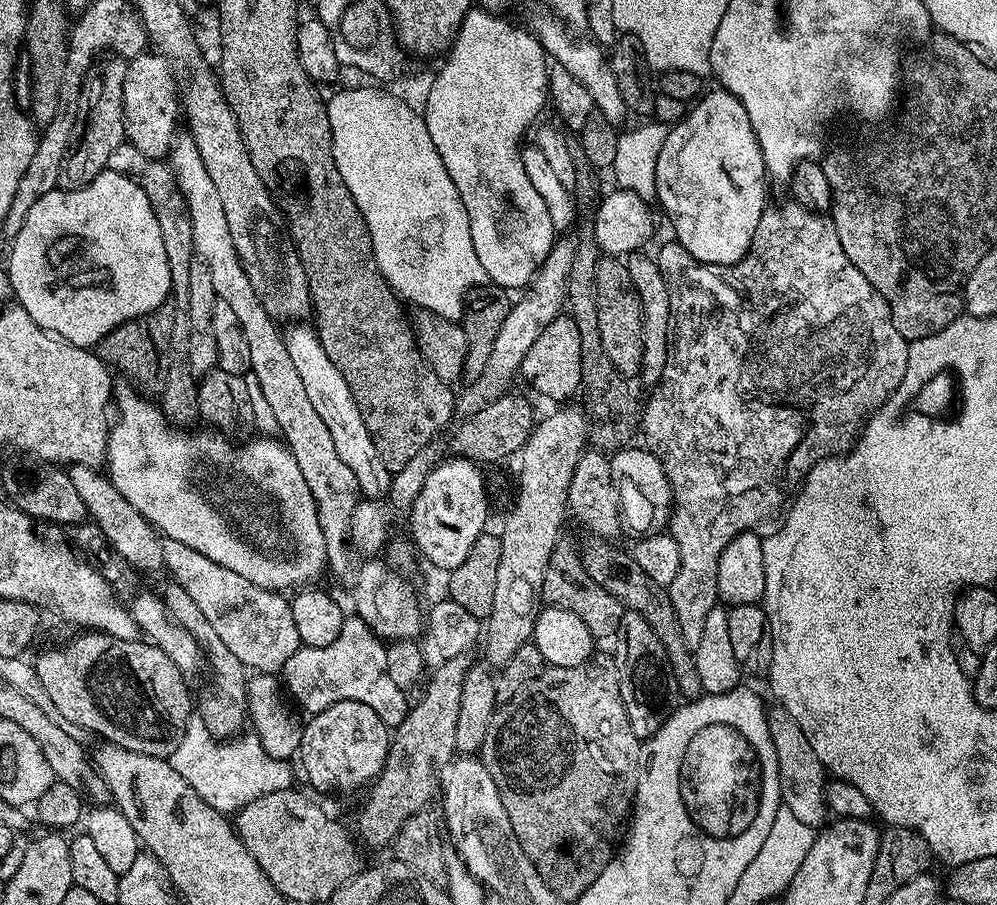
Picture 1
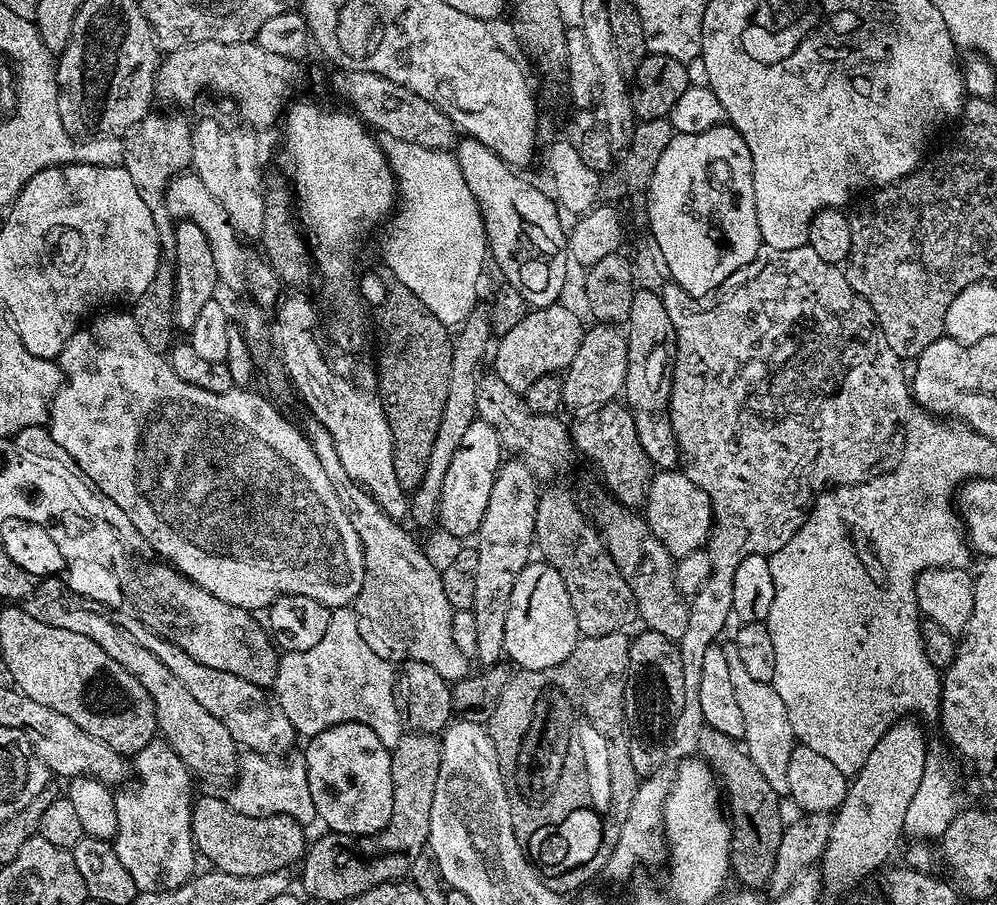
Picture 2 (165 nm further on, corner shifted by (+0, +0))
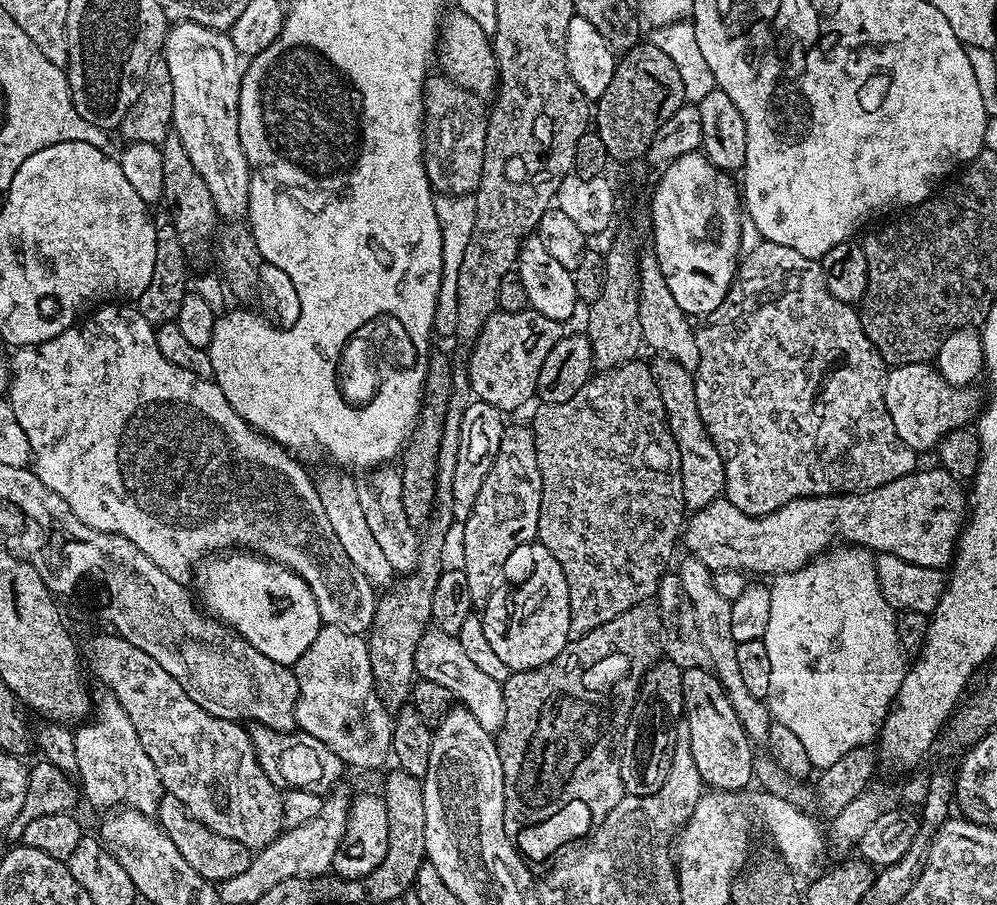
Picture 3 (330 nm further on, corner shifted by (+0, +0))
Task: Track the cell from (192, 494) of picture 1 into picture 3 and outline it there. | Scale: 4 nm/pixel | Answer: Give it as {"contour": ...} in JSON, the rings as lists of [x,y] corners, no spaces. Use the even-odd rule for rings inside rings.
{"contour":[[[109,302],[85,315],[62,334],[46,342],[15,349],[10,356],[10,372],[12,377],[6,399],[12,405],[14,418],[18,418],[18,423],[22,425],[30,442],[31,467],[45,486],[70,506],[70,510],[82,524],[99,532],[130,538],[130,542],[134,542],[134,546],[138,546],[138,550],[142,550],[142,554],[146,554],[146,558],[150,558],[154,566],[162,566],[162,570],[166,570],[170,578],[181,582],[187,581],[187,576],[189,575],[189,579],[193,575],[194,566],[199,565],[209,554],[220,554],[225,550],[247,550],[264,557],[265,560],[278,562],[301,576],[306,586],[310,586],[314,602],[318,602],[318,614],[325,625],[341,627],[354,635],[367,633],[371,628],[378,603],[374,585],[365,578],[362,570],[358,570],[358,566],[354,566],[354,562],[350,562],[346,550],[342,550],[342,542],[338,542],[338,534],[334,534],[334,526],[330,526],[330,518],[326,518],[322,498],[318,498],[315,479],[311,475],[308,477],[307,470],[292,457],[295,455],[289,449],[251,428],[237,414],[234,406],[226,402],[226,394],[222,394],[215,379],[198,378],[198,374],[190,374],[190,370],[182,370],[182,366],[166,362],[162,350],[158,350],[156,328],[142,316],[136,306],[129,306],[124,302]]]}

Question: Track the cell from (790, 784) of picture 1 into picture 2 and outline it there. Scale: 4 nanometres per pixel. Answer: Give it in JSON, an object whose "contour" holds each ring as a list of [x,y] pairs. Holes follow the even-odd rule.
{"contour":[[[728,642],[723,645],[726,654],[727,669],[730,670],[730,683],[734,686],[734,695],[738,707],[742,709],[742,719],[746,722],[746,730],[742,741],[743,747],[762,770],[762,778],[770,782],[770,786],[776,791],[776,795],[784,798],[789,795],[787,786],[787,766],[790,763],[792,749],[798,741],[792,733],[790,718],[786,714],[786,702],[778,698],[778,690],[766,682],[754,682],[750,674],[746,674],[742,658],[738,655],[738,646],[735,642]]]}

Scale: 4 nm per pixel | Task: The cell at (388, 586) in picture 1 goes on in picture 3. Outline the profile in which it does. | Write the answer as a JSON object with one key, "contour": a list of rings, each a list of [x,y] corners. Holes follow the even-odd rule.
{"contour":[[[435,626],[429,627],[421,635],[414,654],[414,662],[417,677],[446,686],[452,697],[459,701],[467,712],[474,714],[474,719],[478,722],[478,726],[482,726],[482,730],[493,734],[499,733],[506,716],[504,685],[501,681],[488,677],[484,671],[478,670],[478,666],[474,666],[466,650],[462,650],[459,635],[444,633]]]}

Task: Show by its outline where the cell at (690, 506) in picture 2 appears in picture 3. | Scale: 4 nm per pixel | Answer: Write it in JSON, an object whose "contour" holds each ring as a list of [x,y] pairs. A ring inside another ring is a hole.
{"contour":[[[939,466],[933,468],[921,467],[919,470],[906,474],[902,478],[894,478],[894,482],[886,482],[877,488],[871,488],[865,492],[842,492],[834,496],[799,496],[790,502],[786,502],[778,510],[774,510],[765,516],[751,516],[742,510],[738,510],[738,506],[734,506],[726,498],[721,498],[710,502],[710,506],[705,508],[697,508],[685,519],[682,529],[682,544],[685,544],[687,555],[698,558],[698,562],[702,562],[706,567],[713,570],[719,569],[736,569],[745,574],[752,572],[772,572],[771,574],[779,574],[781,572],[793,572],[801,568],[803,564],[807,564],[809,560],[819,556],[821,552],[833,547],[837,542],[843,542],[848,546],[857,548],[866,548],[876,554],[887,554],[897,556],[906,562],[914,562],[914,566],[926,566],[927,568],[947,569],[951,565],[956,554],[956,542],[960,539],[960,529],[964,527],[964,521],[970,512],[970,500],[966,495],[966,488],[963,488],[961,481],[957,477],[952,476],[946,469]]]}

